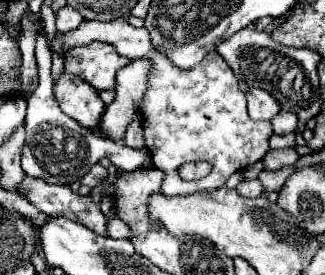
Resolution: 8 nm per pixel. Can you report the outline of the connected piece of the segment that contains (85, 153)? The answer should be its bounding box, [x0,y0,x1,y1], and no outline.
[21,20,149,184]

